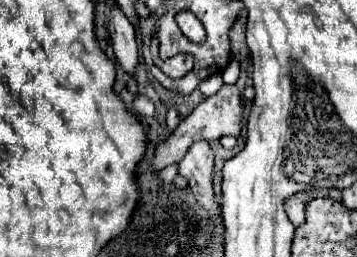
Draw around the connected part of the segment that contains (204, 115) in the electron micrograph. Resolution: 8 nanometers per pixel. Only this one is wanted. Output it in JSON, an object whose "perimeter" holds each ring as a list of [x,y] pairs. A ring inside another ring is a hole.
{"perimeter":[[[223,86],[221,92],[217,92],[215,96],[211,98],[205,98],[177,128],[175,132],[171,132],[165,140],[161,140],[157,146],[155,146],[155,152],[153,152],[153,160],[151,160],[151,166],[153,170],[163,170],[165,166],[169,164],[177,164],[185,154],[187,154],[187,148],[193,144],[193,142],[199,142],[199,140],[219,140],[227,134],[231,136],[239,136],[241,132],[241,112],[243,112],[243,104],[241,104],[241,96],[239,96],[239,90],[237,86]]]}

